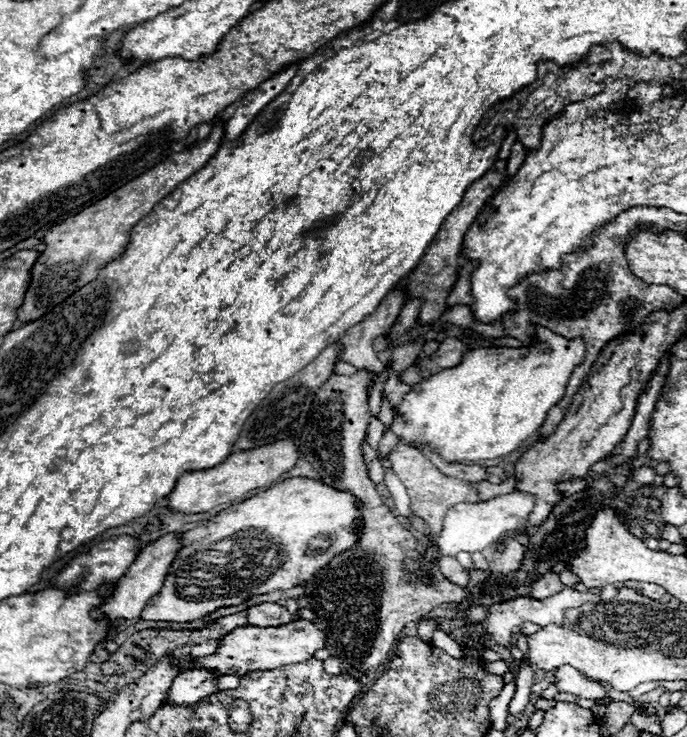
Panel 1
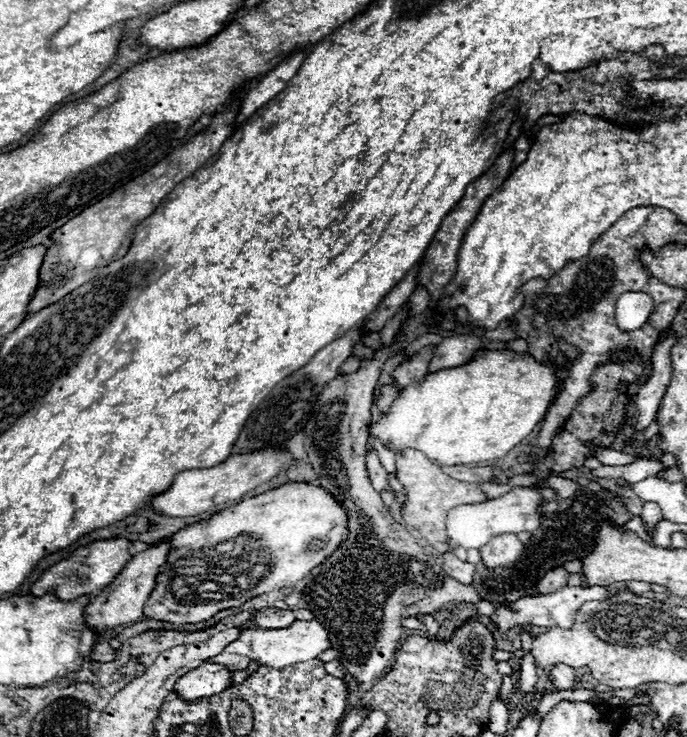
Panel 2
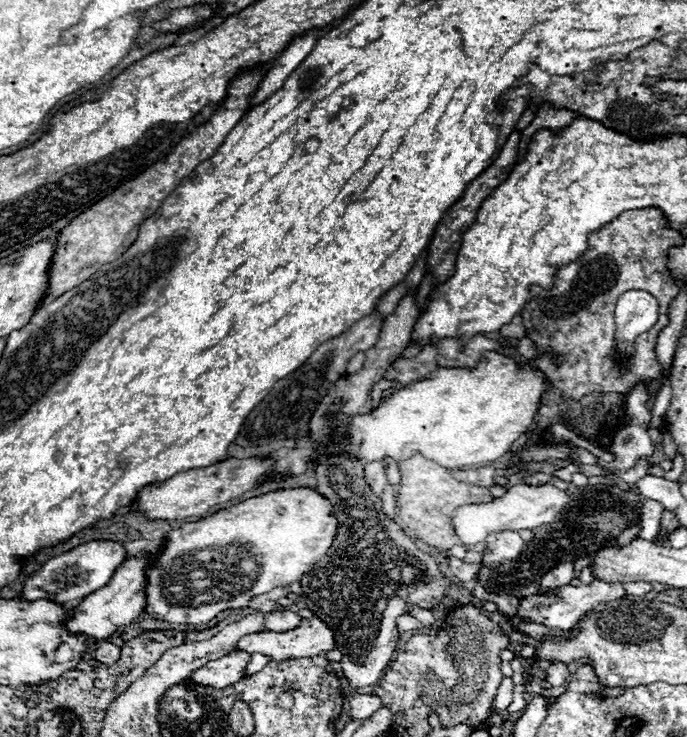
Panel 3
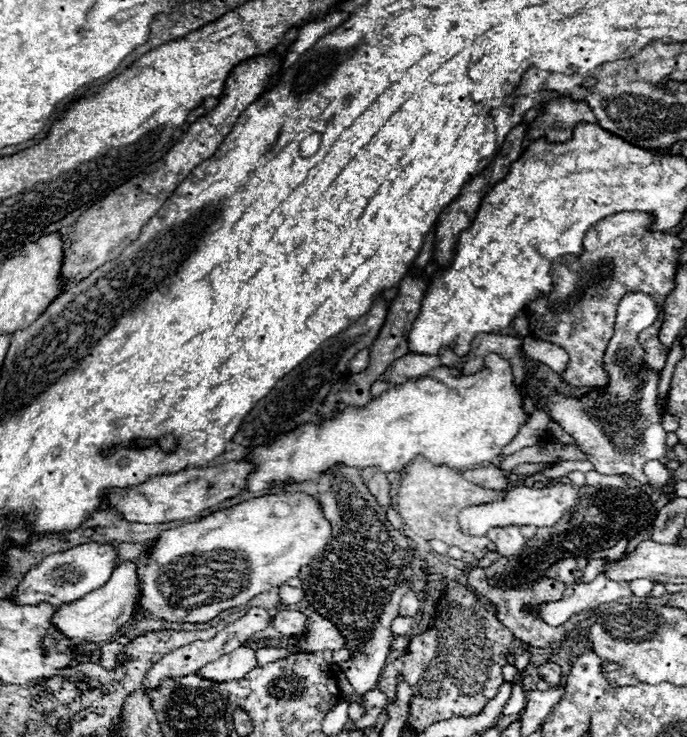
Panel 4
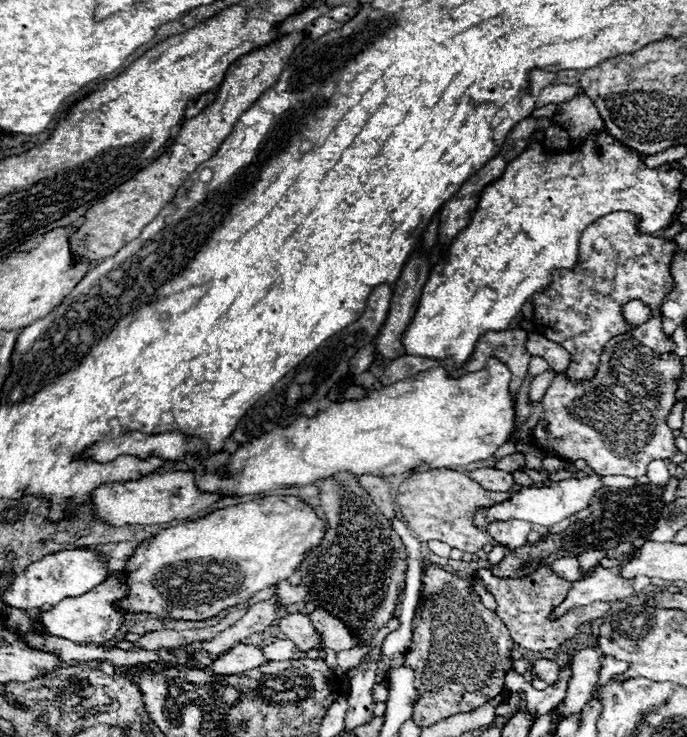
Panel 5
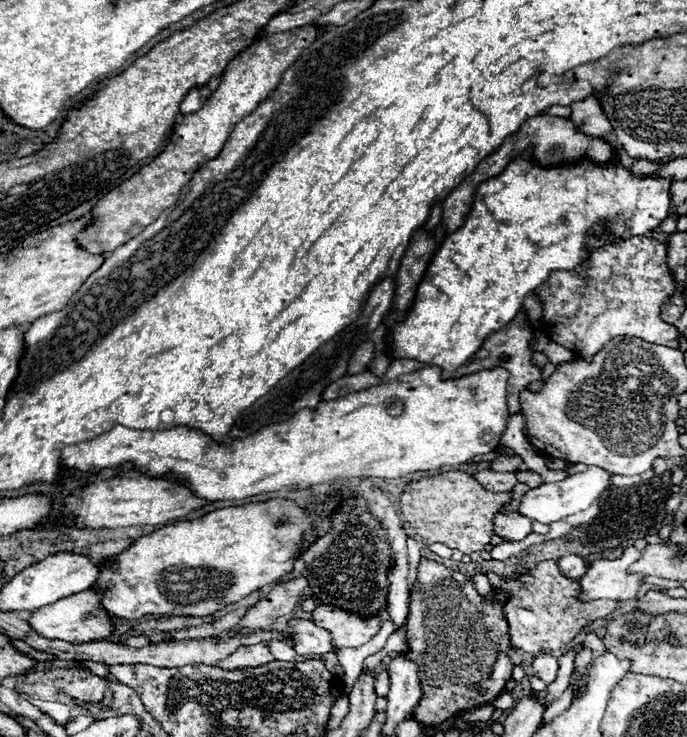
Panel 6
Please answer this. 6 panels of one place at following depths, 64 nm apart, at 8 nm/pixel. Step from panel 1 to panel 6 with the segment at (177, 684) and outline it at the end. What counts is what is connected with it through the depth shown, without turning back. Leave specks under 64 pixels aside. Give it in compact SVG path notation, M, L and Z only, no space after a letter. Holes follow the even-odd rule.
M260 644L260 646L240 646L240 650L236 650L236 654L232 654L232 658L226 658L224 662L220 662L220 668L226 670L236 670L236 668L254 668L254 666L262 666L272 662L272 654L268 650L268 644Z

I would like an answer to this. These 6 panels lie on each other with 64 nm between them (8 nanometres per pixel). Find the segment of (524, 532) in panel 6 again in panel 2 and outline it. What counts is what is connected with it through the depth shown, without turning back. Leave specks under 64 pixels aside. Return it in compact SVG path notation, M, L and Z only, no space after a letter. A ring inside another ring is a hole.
M500 534L492 538L484 548L480 548L480 556L482 556L484 566L496 568L496 566L506 566L506 564L516 562L522 550L524 546L516 534Z

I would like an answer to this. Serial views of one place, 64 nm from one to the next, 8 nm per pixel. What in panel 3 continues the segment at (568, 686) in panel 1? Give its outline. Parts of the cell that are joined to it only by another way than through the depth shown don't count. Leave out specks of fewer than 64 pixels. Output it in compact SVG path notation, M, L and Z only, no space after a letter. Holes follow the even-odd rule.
M556 662L556 664L550 664L546 668L546 682L550 682L552 686L564 686L568 680L568 668L562 664L562 662Z

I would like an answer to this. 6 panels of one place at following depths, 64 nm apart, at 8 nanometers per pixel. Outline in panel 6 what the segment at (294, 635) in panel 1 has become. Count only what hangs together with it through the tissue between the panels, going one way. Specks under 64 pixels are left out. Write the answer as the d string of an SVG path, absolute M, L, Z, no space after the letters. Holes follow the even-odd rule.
M324 604L318 606L312 612L314 624L320 628L328 628L332 634L332 644L336 650L340 648L358 648L366 644L370 638L374 638L382 626L382 616L372 614L372 616L360 616L356 612L340 610L336 606Z

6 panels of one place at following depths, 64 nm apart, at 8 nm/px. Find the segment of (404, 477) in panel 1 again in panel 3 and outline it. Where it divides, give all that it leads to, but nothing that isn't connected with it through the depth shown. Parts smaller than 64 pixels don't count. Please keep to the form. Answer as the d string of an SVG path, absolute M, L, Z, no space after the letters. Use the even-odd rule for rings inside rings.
M414 454L406 462L400 462L400 474L402 474L402 482L396 498L398 516L404 520L406 528L414 530L426 544L440 550L450 550L454 544L464 546L464 542L454 534L454 526L452 526L452 512L456 508L494 500L488 488L472 486L468 482L458 482L448 468L432 460L426 460L422 454Z

